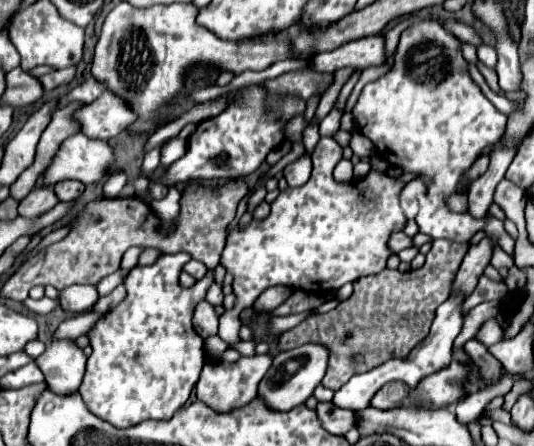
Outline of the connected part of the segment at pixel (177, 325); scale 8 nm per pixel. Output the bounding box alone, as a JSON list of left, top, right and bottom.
[79,252,213,428]

